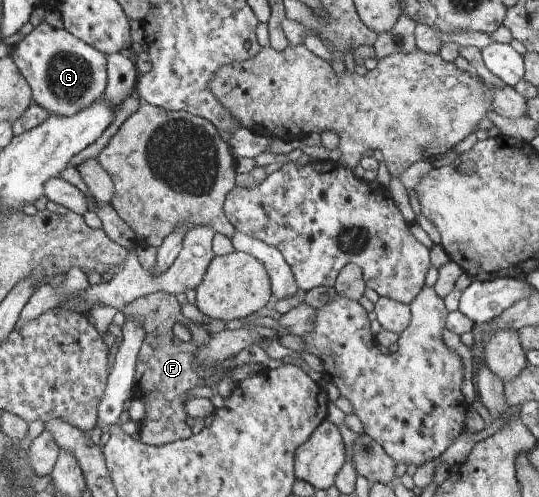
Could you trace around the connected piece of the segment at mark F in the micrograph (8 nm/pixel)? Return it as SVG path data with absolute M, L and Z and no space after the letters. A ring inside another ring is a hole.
M163 291L140 296L135 302L127 304L122 312L126 318L129 316L137 318L147 328L145 340L137 355L135 381L132 388L132 397L145 402L145 416L138 422L140 441L143 444L161 446L189 438L192 433L191 427L186 422L189 415L186 412L186 404L190 402L187 399L188 392L197 386L208 386L208 381L214 376L216 378L219 376L220 365L205 366L199 364L198 360L199 348L211 342L209 329L183 317L177 295ZM177 322L187 323L191 340L181 341L173 333L172 328Z

